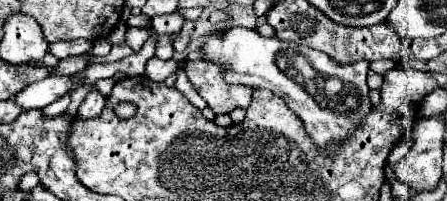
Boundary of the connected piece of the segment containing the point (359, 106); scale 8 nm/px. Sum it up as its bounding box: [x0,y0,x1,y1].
[203,27,371,149]

